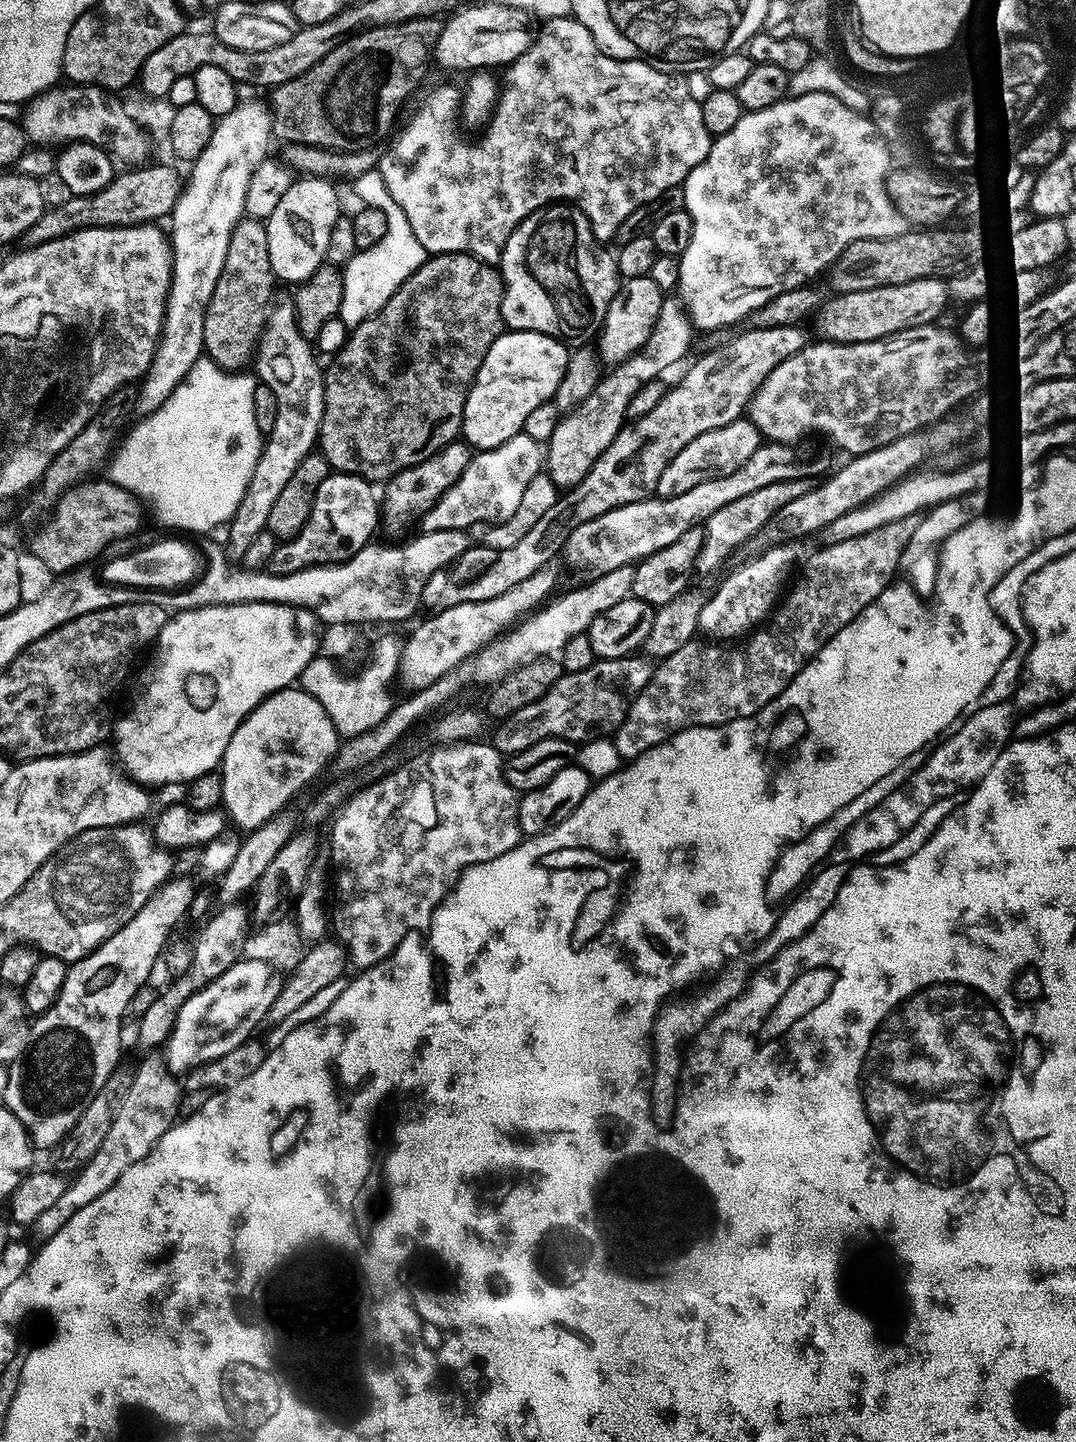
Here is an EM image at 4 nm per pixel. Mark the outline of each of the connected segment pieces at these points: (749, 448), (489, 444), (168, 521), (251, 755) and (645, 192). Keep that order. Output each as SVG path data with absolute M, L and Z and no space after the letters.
M747 418L735 420L706 434L698 434L698 438L694 438L694 442L678 450L678 454L672 457L666 470L662 470L662 478L658 478L655 495L662 497L686 494L686 490L690 490L690 486L698 486L698 482L730 474L738 470L738 466L742 466L742 462L746 462L746 458L750 458L754 450L758 450L760 443L762 443L760 431Z
M505 330L492 343L490 350L486 350L486 358L482 358L482 366L474 378L472 389L468 392L466 406L462 414L460 436L470 449L497 448L502 446L502 442L521 435L524 431L526 418L538 406L547 404L553 399L555 392L558 390L560 379L563 377L570 353L568 348L564 349L555 340L556 338L555 335L537 331Z
M209 358L194 362L174 394L154 414L137 419L137 424L127 429L128 437L123 437L111 453L106 464L107 479L135 496L147 511L149 508L162 527L177 528L180 532L208 532L219 524L227 525L234 510L238 510L262 447L262 434L258 422L254 422L254 390L258 380L252 374L240 375L244 374L221 368Z
M299 686L283 688L270 694L236 727L226 746L226 754L220 761L218 771L222 776L223 807L231 823L241 829L251 830L262 826L274 814L285 811L296 794L327 764L329 767L335 761L336 750L341 743L340 733L337 732L334 722L330 722L330 714L326 714L318 698L306 694Z
M572 16L545 20L539 27L540 32L538 28L530 47L514 63L503 69L504 84L502 80L502 87L495 99L490 119L487 121L488 129L485 130L481 140L463 140L460 137L460 128L456 125L456 112L458 116L462 108L458 92L452 88L440 88L413 114L412 121L401 130L400 137L385 152L379 153L378 170L382 174L382 182L386 182L386 190L390 190L390 198L394 198L394 202L398 202L398 206L402 206L402 214L406 214L406 222L410 222L410 230L414 230L414 238L418 238L418 242L422 242L422 246L429 254L471 252L472 255L478 257L479 260L486 261L487 264L499 265L504 243L512 233L510 223L508 224L508 171L510 170L512 172L512 212L516 215L517 221L524 220L530 213L539 212L540 209L555 205L557 202L567 202L569 205L575 206L577 211L583 212L594 230L600 229L602 224L608 224L608 232L614 234L619 228L619 224L632 211L636 211L644 205L651 205L671 187L681 187L684 179L688 177L688 172L694 170L694 166L698 166L698 162L702 162L710 150L714 137L711 132L706 130L700 113L700 100L691 91L680 96L680 118L674 124L674 128L670 128L668 136L662 134L660 144L654 144L656 138L652 136L654 132L650 128L650 120L654 120L654 118L644 112L646 106L644 106L642 96L648 96L648 90L650 90L648 83L652 81L651 76L658 69L644 60L615 60L604 52L601 56L592 56L592 58L588 58L588 54L582 54L582 59L578 62L578 36L590 34L590 30L586 30L586 26L582 26L582 22L578 22Z

